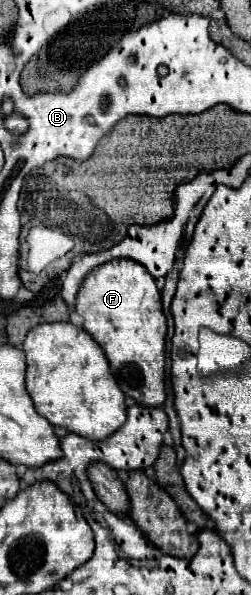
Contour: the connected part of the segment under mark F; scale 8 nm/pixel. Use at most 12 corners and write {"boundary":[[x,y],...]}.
{"boundary":[[107,262],[77,294],[83,328],[141,406],[165,392],[167,318],[149,272]]}

